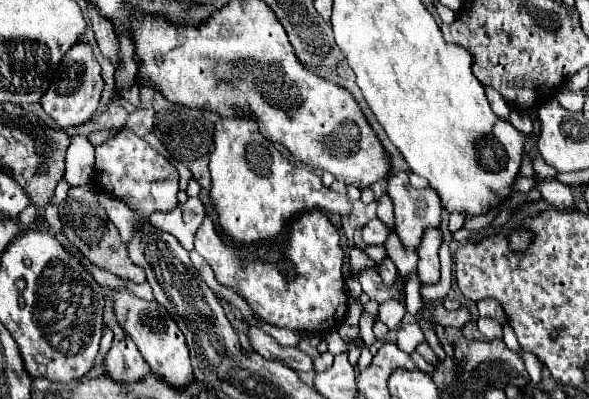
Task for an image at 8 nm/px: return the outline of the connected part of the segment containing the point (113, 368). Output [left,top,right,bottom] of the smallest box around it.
[100,336,150,382]

